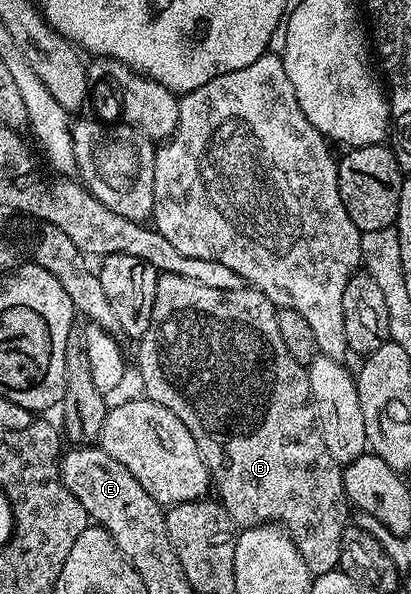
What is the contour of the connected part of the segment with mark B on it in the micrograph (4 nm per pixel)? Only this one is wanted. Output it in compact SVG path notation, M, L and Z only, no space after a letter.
M160 273L156 278L154 311L150 315L150 327L146 327L146 335L138 339L140 350L136 353L136 365L140 368L140 385L144 388L143 396L149 401L174 411L174 415L178 415L178 419L186 423L186 431L194 435L194 443L198 443L198 451L208 468L215 496L224 506L233 523L238 527L269 523L283 527L290 535L294 547L298 547L298 555L306 559L306 567L312 574L328 573L339 566L342 531L346 531L350 524L350 513L348 517L350 506L344 490L344 470L330 456L330 451L326 451L326 443L320 434L319 425L316 424L316 411L312 407L307 368L300 365L298 359L290 355L290 351L286 351L286 343L282 343L282 334L278 332L277 308L277 305L265 293L251 287L220 291L218 287L202 287L202 283L194 279L186 279L182 275Z

